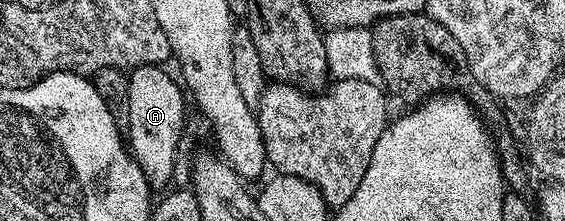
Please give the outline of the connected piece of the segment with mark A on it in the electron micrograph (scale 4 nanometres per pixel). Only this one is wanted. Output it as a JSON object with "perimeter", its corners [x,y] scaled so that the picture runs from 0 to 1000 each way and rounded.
{"perimeter":[[[258,290],[235,312],[227,344],[227,552],[221,566],[230,593],[227,665],[273,860],[292,855],[304,819],[315,638],[326,597],[322,557],[329,543],[331,439],[324,385],[310,348],[308,367],[294,317],[276,290]]]}

